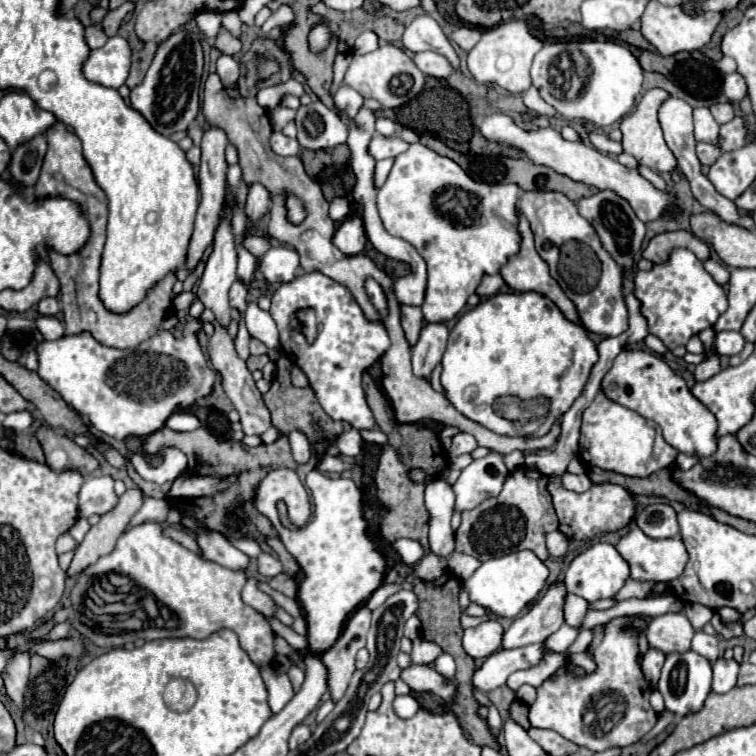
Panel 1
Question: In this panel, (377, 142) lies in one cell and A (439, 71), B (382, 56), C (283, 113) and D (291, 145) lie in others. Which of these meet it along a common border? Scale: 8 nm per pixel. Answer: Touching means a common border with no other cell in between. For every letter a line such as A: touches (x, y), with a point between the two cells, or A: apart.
A: apart
B: apart
C: apart
D: apart

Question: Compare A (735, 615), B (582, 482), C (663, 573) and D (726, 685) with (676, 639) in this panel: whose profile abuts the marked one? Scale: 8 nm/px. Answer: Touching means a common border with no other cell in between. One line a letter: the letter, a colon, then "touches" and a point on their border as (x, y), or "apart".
A: apart
B: apart
C: apart
D: apart

